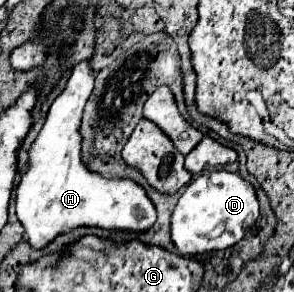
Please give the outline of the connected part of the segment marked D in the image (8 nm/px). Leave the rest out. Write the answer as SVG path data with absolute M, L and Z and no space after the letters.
M225 169L205 171L185 187L171 215L171 239L177 251L185 257L227 249L241 241L257 219L259 199L255 187L249 181L245 181L239 173Z

